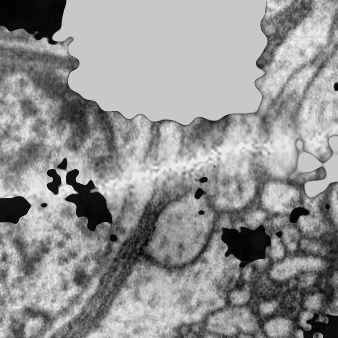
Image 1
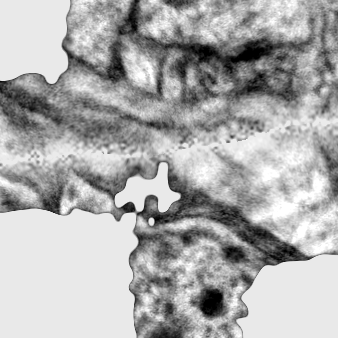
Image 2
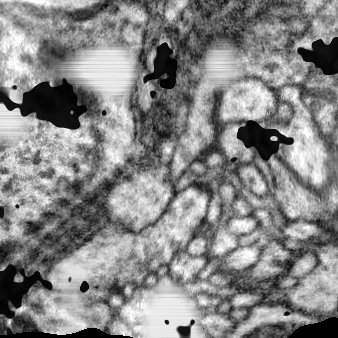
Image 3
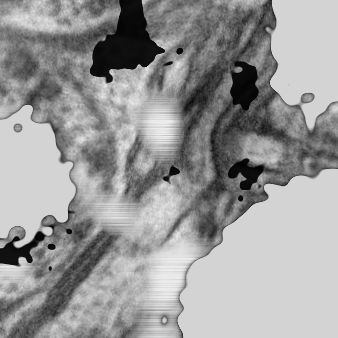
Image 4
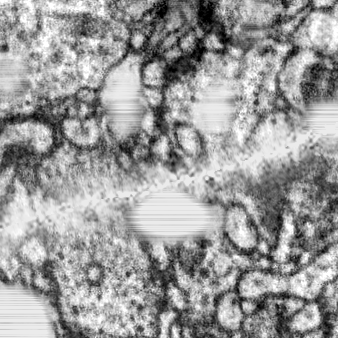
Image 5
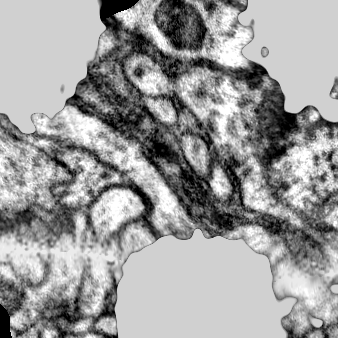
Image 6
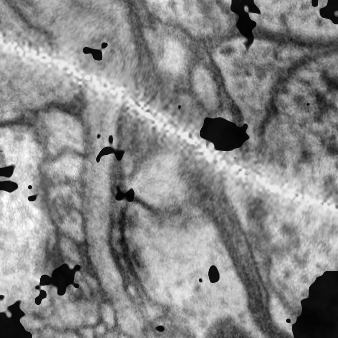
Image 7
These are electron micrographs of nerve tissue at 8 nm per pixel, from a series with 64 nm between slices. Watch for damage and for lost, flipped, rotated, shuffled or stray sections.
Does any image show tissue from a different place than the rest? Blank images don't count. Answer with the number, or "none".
5

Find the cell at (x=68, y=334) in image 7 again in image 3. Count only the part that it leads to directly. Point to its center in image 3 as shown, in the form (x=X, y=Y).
(x=214, y=324)

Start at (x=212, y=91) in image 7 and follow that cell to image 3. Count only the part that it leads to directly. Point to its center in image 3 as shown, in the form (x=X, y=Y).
(x=175, y=6)

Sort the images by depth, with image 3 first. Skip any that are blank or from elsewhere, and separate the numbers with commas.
3, 6, 1, 4, 2, 7

